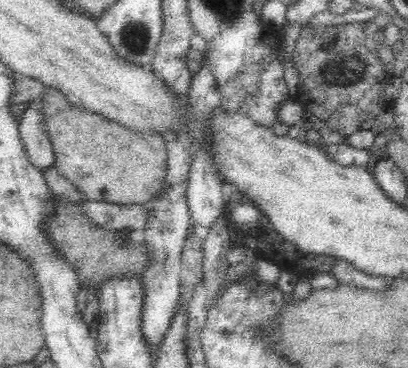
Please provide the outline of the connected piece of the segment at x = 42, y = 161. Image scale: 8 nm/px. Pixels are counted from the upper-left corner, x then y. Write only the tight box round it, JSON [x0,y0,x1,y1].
[19,98,55,171]

